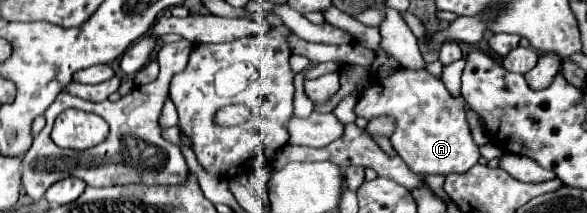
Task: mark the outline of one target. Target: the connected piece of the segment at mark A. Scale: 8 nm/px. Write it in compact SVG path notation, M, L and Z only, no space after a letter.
M397 68L393 76L371 80L369 86L359 94L355 114L373 120L377 116L391 116L395 120L395 132L391 134L391 144L395 152L409 164L409 168L415 174L463 174L479 160L479 148L471 138L471 130L465 118L465 100L459 96L451 96L445 88L443 80L439 76L429 74L427 70L409 70L409 68Z

